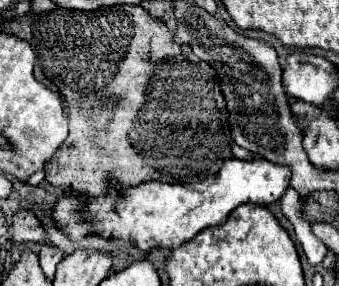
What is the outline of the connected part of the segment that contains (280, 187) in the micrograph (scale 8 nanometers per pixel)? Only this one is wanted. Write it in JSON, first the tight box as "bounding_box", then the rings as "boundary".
{"bounding_box":[53,158,291,250],"boundary":[[[237,158],[227,160],[227,164],[223,164],[221,172],[201,180],[201,182],[193,182],[193,184],[167,184],[167,182],[145,182],[137,188],[127,188],[123,190],[119,184],[115,184],[109,190],[107,198],[87,198],[87,196],[77,196],[77,194],[67,194],[61,196],[55,210],[53,210],[53,218],[57,220],[57,224],[65,230],[65,234],[77,242],[83,234],[87,232],[97,232],[97,234],[105,234],[105,236],[113,236],[121,242],[135,242],[141,250],[151,250],[155,246],[163,246],[163,248],[175,248],[179,244],[183,244],[185,240],[189,240],[191,236],[195,236],[197,232],[201,232],[203,228],[209,226],[219,226],[223,224],[223,220],[227,220],[229,212],[233,212],[237,206],[241,204],[261,204],[267,206],[275,200],[279,200],[285,192],[285,188],[289,186],[289,178],[291,178],[291,170],[271,164],[265,158],[255,158],[253,162],[243,162]]]}

